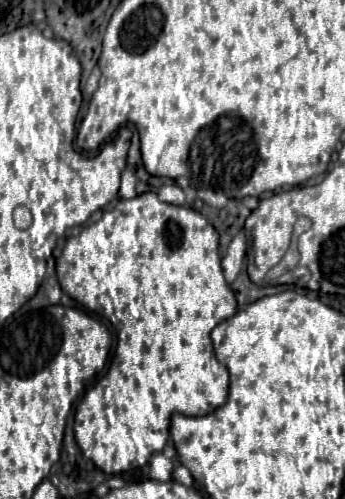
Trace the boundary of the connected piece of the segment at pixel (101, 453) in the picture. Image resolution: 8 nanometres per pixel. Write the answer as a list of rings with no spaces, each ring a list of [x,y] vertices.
[[[143,192],[131,200],[121,198],[111,210],[103,212],[99,222],[89,224],[79,234],[67,238],[65,248],[63,248],[61,256],[57,258],[57,278],[59,278],[63,292],[67,292],[85,310],[107,318],[111,322],[111,326],[117,330],[117,348],[115,348],[115,354],[113,354],[109,370],[107,370],[107,380],[97,380],[99,390],[105,390],[105,396],[109,400],[99,410],[99,432],[91,432],[91,436],[79,436],[79,420],[75,420],[75,440],[77,440],[79,448],[105,474],[119,474],[119,472],[127,472],[133,468],[141,468],[147,464],[147,460],[155,452],[161,452],[169,438],[169,420],[171,420],[173,412],[179,412],[185,416],[205,416],[207,412],[213,412],[215,408],[225,404],[227,392],[229,392],[229,372],[223,364],[217,362],[209,334],[219,322],[231,318],[237,312],[237,300],[235,300],[235,294],[229,288],[229,284],[225,286],[225,278],[223,278],[223,270],[221,270],[221,256],[219,256],[219,234],[203,218],[201,212],[197,212],[193,208],[161,202],[161,200],[157,200],[155,192]]]

